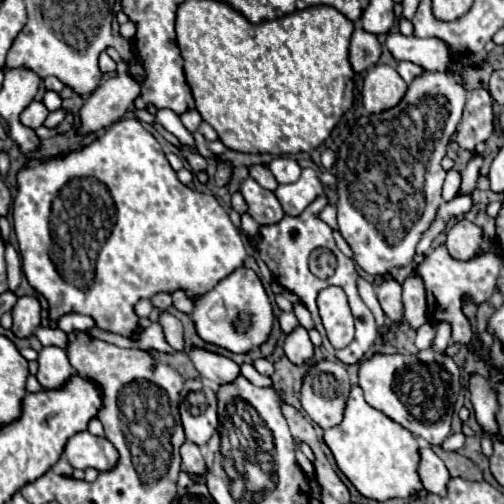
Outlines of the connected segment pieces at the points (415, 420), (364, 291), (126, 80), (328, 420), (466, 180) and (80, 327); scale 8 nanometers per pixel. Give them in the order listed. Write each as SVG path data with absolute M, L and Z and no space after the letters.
M439 322L437 336L429 350L417 354L373 354L359 362L357 384L363 388L365 400L387 414L391 420L405 426L415 436L429 444L441 444L451 432L453 404L461 390L459 366L445 356L445 348L451 342L451 324Z
M359 278L359 294L361 294L363 302L369 306L369 310L373 312L373 316L375 316L375 320L377 320L377 326L379 326L379 328L385 326L385 324L387 324L387 316L385 316L385 312L383 312L381 306L379 306L379 300L377 300L377 296L375 296L373 286L371 286L369 282L365 282L363 278Z
M119 62L117 64L117 76L105 80L83 104L83 108L79 110L79 128L77 134L79 136L87 136L91 132L97 132L101 128L109 128L111 124L115 124L117 120L121 120L121 116L133 106L133 100L139 98L141 90L139 84L127 74L127 64Z
M323 360L307 372L301 388L301 404L313 422L329 430L341 424L351 388L353 382L345 366Z
M479 154L473 156L473 160L467 164L467 168L461 172L461 186L457 190L457 194L471 194L475 190L477 184L477 176L479 176L479 166L481 166L483 158Z
M67 314L59 320L59 328L65 332L65 334L71 334L71 332L85 332L87 328L93 328L95 322L89 318L89 316L83 316L83 314Z

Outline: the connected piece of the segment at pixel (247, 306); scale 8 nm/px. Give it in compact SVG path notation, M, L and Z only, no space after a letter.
M241 266L223 278L223 282L219 282L213 290L193 298L191 318L203 342L235 354L247 354L269 340L273 328L273 306L259 276L253 270Z

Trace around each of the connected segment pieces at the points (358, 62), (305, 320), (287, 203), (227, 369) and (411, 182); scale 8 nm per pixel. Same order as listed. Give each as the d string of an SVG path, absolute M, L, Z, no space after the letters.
M357 28L351 36L351 48L349 48L349 58L351 58L353 70L363 72L369 66L377 64L381 50L383 50L383 46L375 34L365 32L363 28Z
M295 304L293 308L294 314L297 316L299 323L306 329L310 330L314 327L312 316L303 304Z
M303 168L301 178L293 184L279 184L275 196L279 198L285 214L301 214L319 194L323 192L323 184L319 174L313 168Z
M193 348L191 350L191 362L195 364L195 368L199 370L199 374L219 386L223 384L231 384L237 376L241 376L239 366L225 358L225 356L217 356L213 352L201 350L201 348Z
M425 72L423 76L415 78L409 84L405 98L399 106L379 114L361 118L353 132L351 142L341 146L337 156L337 222L339 232L347 240L347 244L355 252L355 262L363 268L369 276L383 278L391 274L393 268L411 266L415 256L415 246L421 236L431 226L441 198L441 186L445 180L445 170L441 168L441 158L445 156L449 138L455 134L455 128L461 120L461 112L465 106L465 88L459 82L459 74L439 74L439 72Z

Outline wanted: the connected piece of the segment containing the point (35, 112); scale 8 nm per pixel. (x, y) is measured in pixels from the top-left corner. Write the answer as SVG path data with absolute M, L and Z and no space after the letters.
M31 102L31 104L21 112L19 120L21 120L23 126L35 130L35 128L39 128L39 126L43 124L43 120L47 118L47 114L49 114L49 110L45 108L43 102Z

